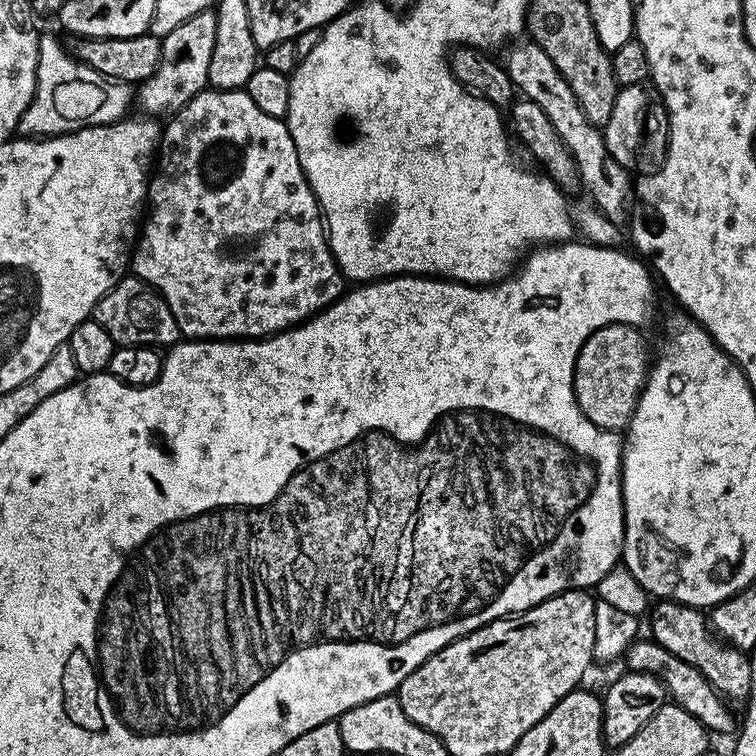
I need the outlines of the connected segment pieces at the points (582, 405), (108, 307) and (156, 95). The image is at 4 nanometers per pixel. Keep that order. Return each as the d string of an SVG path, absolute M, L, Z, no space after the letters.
M626 323L600 327L583 343L575 360L572 375L575 401L587 420L599 429L618 432L625 429L632 418L650 367L648 342L640 331L639 327Z
M134 274L125 275L96 304L94 319L100 323L102 330L110 334L117 346L126 344L151 344L153 346L171 346L181 339L178 322L174 322L174 314L170 314L170 306L166 306L159 292L145 280Z
M209 10L186 18L182 26L174 26L170 34L160 42L160 61L150 74L138 86L138 104L145 117L171 118L180 112L199 93L209 87L210 54L214 54L214 37L218 35L218 18L215 11Z

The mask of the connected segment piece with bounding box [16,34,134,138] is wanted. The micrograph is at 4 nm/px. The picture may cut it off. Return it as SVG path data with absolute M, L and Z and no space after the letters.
M47 34L41 35L38 50L38 70L36 71L36 89L34 98L22 114L16 132L24 138L47 138L64 136L68 132L76 132L79 128L93 128L99 124L112 124L115 120L125 119L128 103L134 100L134 92L129 85L106 79L98 70L86 66L76 59L67 47L63 48L58 41Z

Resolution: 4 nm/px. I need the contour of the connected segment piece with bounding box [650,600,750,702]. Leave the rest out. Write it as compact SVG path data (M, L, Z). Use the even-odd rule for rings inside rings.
M660 600L650 608L652 616L651 639L662 647L684 659L700 671L725 701L747 701L750 694L750 662L749 653L729 646L715 632L709 617L701 609L679 604L676 600Z

